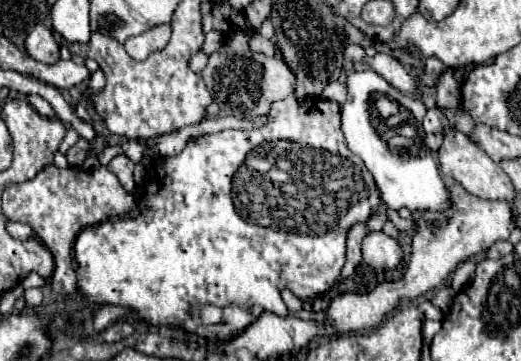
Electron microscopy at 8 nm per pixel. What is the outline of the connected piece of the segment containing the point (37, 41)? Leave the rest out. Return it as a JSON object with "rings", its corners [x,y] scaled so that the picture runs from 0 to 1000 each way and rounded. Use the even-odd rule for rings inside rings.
{"rings":[[[67,69],[67,80],[48,108],[48,130],[52,147],[79,175],[102,180],[113,169],[113,119],[86,69]]]}

